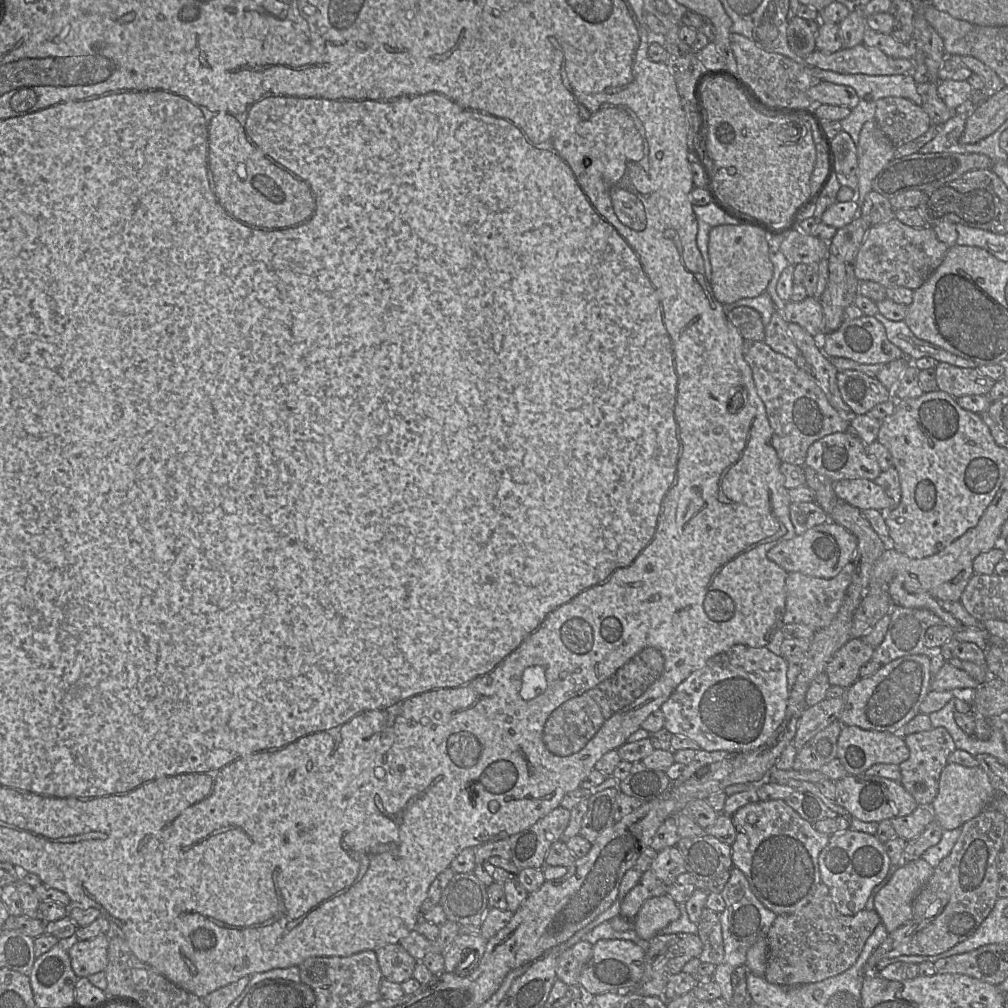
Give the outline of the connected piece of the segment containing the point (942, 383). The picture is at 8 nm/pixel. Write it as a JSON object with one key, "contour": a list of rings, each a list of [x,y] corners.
{"contour":[[[945,362],[935,366],[938,389],[954,398],[965,395],[988,395],[995,380],[974,368],[960,368]]]}

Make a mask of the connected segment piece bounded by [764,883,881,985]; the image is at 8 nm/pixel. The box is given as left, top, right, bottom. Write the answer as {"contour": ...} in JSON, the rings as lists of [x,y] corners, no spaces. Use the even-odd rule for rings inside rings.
{"contour":[[[820,883],[813,898],[801,910],[777,915],[766,935],[768,956],[764,978],[772,984],[799,985],[841,974],[856,962],[867,939],[880,923],[881,918],[874,909],[863,909],[851,916],[841,914],[827,886]]]}

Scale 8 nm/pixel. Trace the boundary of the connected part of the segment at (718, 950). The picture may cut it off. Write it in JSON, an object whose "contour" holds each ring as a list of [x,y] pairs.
{"contour":[[[705,907],[697,925],[697,935],[703,944],[703,949],[698,959],[701,962],[711,963],[714,966],[719,965],[724,959],[724,945],[719,914]]]}

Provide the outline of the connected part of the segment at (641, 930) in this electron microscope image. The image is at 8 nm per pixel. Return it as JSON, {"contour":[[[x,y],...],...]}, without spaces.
{"contour":[[[668,895],[652,897],[641,906],[633,920],[636,934],[649,941],[680,916],[678,904]]]}

